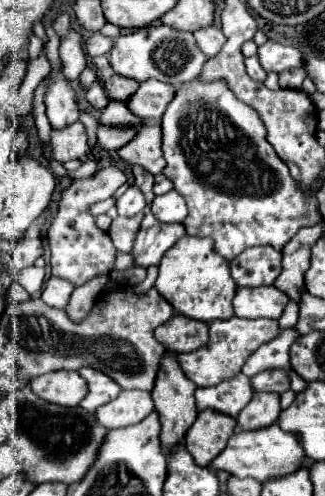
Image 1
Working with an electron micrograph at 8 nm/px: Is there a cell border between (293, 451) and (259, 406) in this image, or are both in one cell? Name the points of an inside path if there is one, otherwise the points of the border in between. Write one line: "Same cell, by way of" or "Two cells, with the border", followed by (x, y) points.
Two cells, with the border (238, 428), (244, 431), (260, 430), (265, 429), (267, 426), (272, 426), (274, 423), (277, 422)

